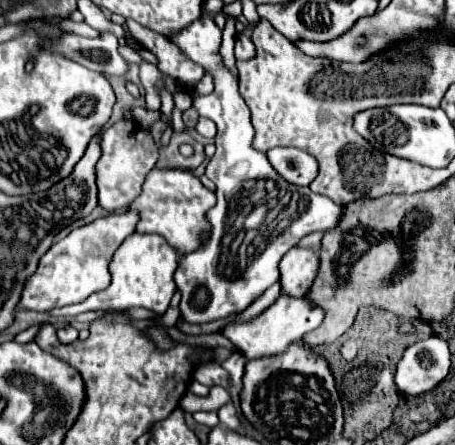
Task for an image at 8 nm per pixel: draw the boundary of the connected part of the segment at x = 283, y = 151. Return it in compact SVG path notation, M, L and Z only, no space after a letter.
M277 147L267 151L267 157L275 171L293 185L309 185L317 173L319 163L307 151L299 151L295 147Z

